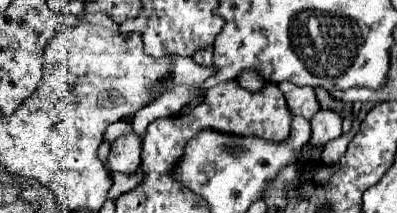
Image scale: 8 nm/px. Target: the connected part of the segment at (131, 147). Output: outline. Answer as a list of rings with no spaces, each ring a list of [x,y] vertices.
[[[129,130],[127,134],[111,142],[109,170],[135,174],[135,170],[139,168],[139,154],[141,154],[141,136],[135,130]]]

